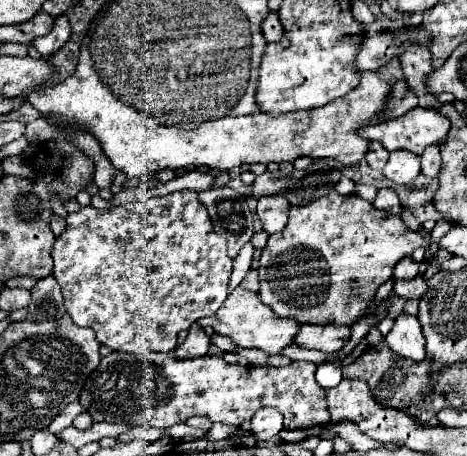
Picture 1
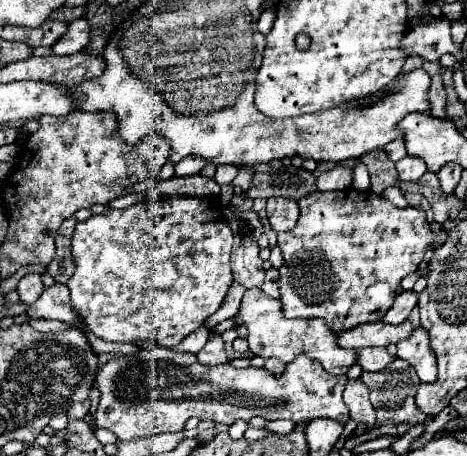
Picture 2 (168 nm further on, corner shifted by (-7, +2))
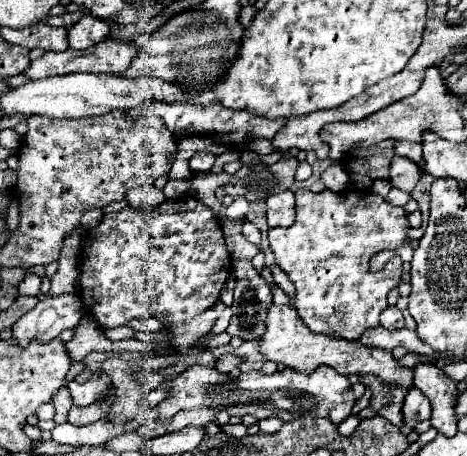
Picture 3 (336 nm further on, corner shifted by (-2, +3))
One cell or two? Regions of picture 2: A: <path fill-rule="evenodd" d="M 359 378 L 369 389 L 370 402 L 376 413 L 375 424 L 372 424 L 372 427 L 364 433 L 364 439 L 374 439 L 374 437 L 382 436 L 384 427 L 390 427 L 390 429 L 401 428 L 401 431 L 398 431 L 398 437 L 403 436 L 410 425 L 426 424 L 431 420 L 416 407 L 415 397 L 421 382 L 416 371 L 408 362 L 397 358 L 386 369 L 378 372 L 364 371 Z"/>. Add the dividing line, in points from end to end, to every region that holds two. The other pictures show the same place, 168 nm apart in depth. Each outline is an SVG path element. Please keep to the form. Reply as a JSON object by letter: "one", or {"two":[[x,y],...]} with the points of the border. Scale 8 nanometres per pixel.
{"A":"one"}

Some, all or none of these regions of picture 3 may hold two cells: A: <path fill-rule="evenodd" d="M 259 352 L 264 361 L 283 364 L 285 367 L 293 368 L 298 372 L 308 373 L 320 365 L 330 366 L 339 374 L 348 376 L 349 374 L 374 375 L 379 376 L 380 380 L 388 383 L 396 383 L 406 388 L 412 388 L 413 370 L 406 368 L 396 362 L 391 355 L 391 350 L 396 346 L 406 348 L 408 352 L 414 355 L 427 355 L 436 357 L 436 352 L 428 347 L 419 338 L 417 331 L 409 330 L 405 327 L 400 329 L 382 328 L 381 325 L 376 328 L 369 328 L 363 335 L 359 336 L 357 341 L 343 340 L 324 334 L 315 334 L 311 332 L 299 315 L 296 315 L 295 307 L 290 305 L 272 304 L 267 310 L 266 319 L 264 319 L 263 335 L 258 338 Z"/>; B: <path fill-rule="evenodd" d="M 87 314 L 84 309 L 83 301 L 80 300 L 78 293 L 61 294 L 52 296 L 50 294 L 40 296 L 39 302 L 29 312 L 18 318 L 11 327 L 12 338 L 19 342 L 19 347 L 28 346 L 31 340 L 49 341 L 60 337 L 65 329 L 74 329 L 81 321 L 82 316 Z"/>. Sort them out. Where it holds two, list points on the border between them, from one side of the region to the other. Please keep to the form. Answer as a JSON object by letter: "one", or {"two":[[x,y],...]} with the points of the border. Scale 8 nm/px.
{"A":{"two":[[355,342],[373,347],[390,351]]},"B":"one"}

